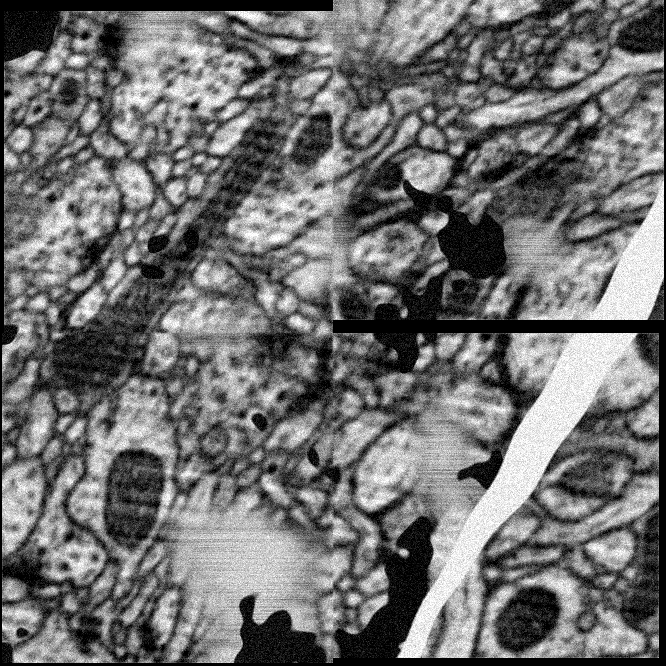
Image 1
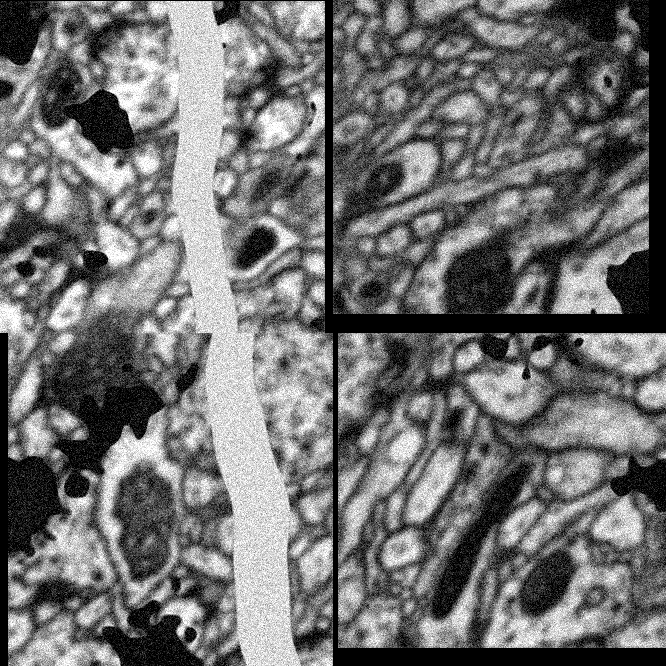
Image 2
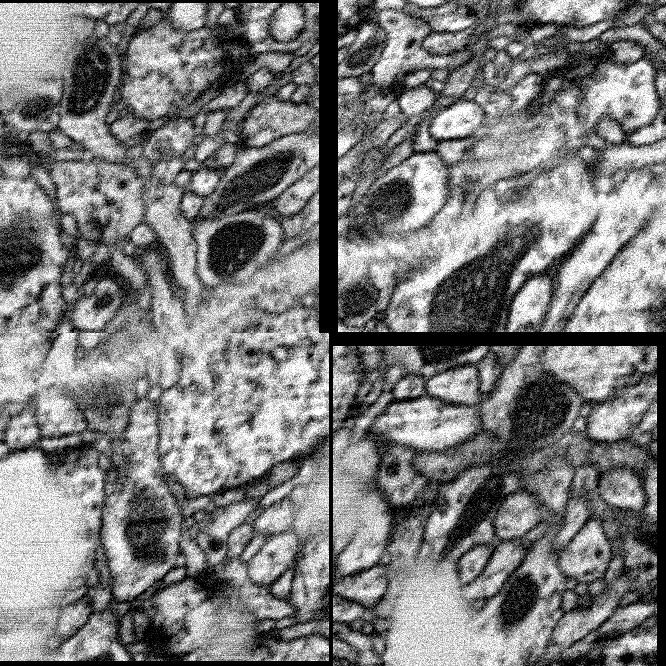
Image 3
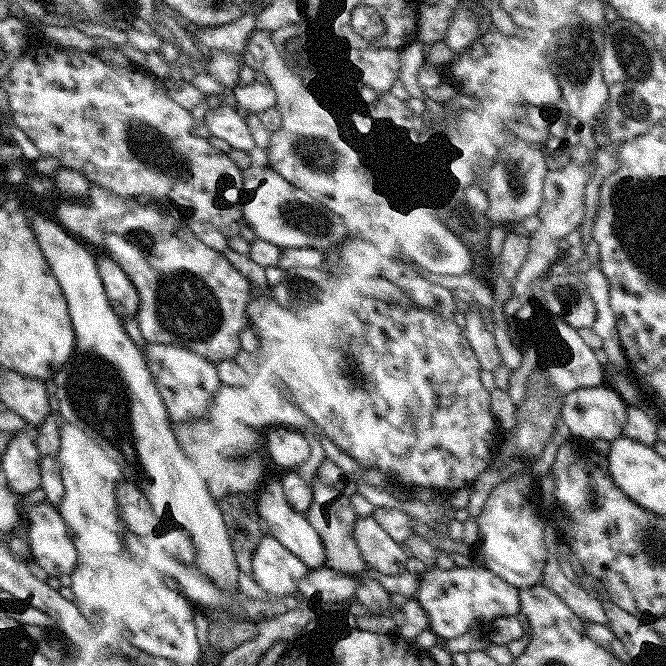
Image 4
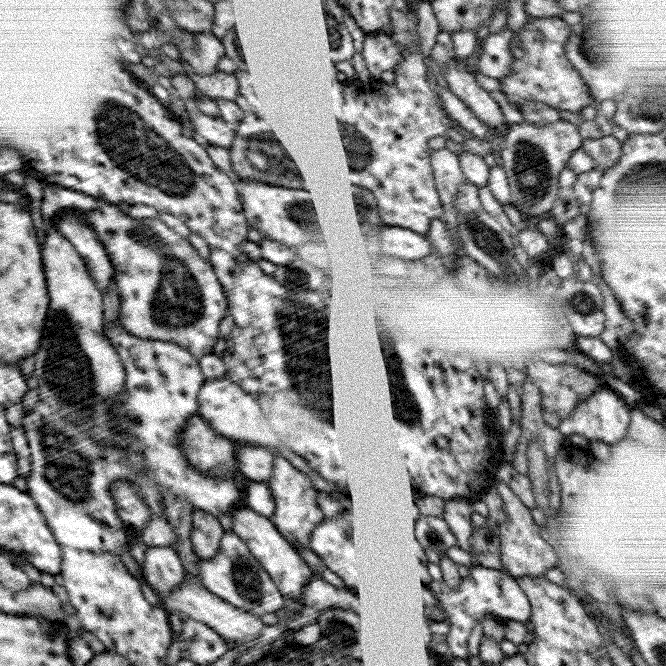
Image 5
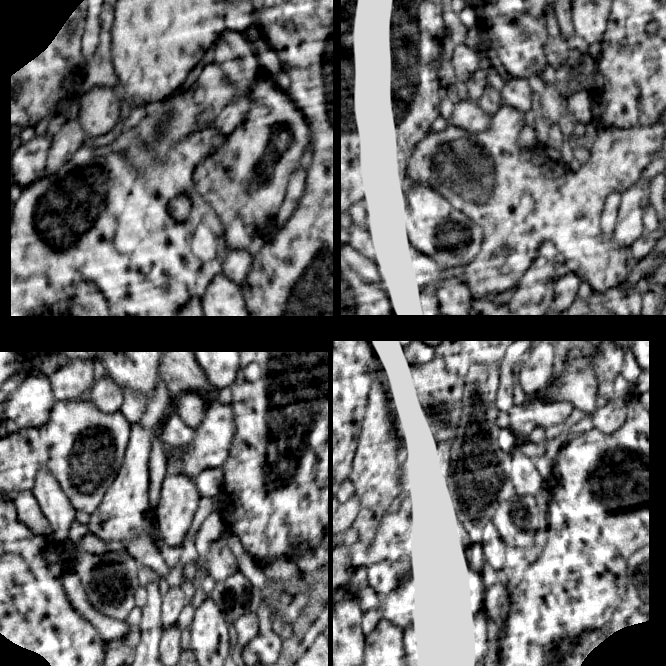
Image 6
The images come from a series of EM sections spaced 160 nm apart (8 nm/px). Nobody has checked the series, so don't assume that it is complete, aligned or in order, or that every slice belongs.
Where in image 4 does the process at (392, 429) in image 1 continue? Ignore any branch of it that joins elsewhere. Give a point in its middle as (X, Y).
(291, 529)

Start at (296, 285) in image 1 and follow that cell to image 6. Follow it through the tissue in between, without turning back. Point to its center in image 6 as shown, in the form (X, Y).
(455, 302)

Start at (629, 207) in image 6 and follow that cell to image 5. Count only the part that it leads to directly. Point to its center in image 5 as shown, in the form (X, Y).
(462, 83)

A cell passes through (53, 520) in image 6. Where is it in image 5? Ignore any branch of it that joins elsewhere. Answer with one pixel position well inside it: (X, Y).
(192, 600)

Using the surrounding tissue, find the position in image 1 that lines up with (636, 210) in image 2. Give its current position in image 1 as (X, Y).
(615, 209)

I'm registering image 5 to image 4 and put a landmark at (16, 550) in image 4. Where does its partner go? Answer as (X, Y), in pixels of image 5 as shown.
(3, 547)

